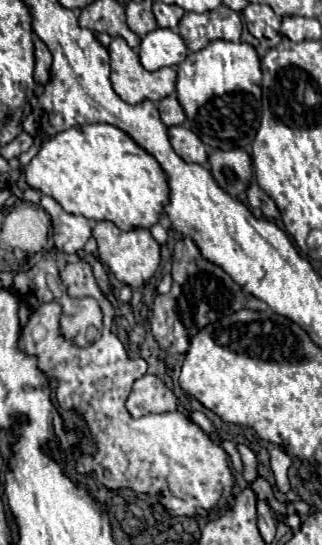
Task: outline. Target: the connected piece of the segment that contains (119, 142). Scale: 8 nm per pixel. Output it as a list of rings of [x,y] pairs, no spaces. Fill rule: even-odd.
[[[111,124],[73,126],[55,134],[53,138],[45,138],[37,156],[25,166],[25,180],[31,188],[55,198],[65,212],[85,216],[95,222],[109,220],[121,230],[151,228],[159,220],[159,214],[169,198],[167,178],[153,156],[139,148],[123,130]]]

